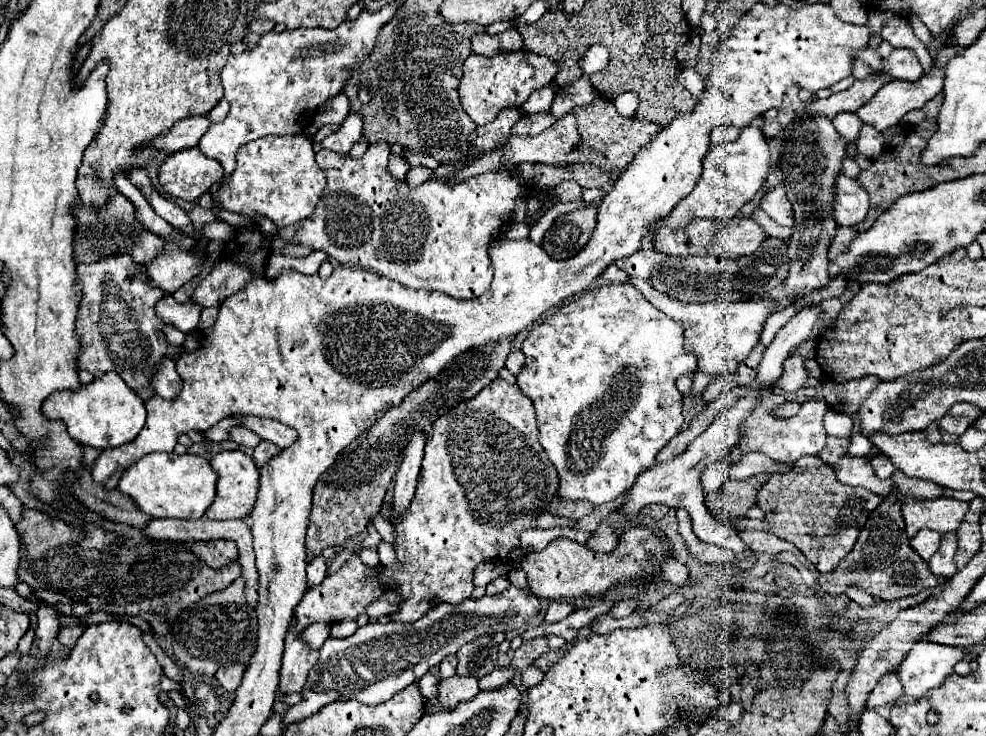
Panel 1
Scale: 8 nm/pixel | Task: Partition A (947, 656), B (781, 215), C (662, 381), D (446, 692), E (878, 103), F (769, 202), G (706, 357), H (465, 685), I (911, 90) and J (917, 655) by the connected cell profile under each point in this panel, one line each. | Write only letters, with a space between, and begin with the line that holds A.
A J
B F
C
D H
E I
G

